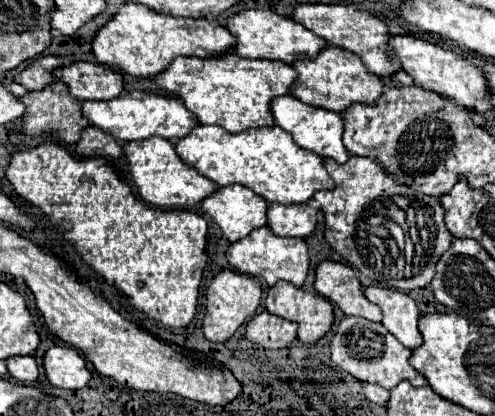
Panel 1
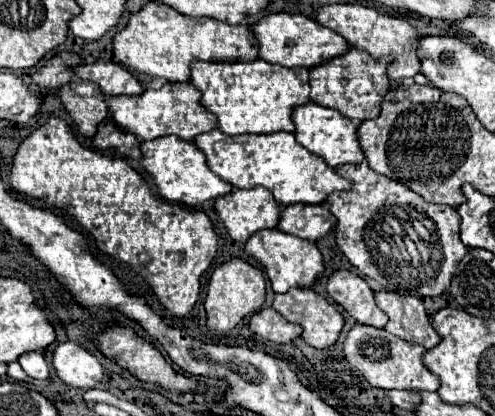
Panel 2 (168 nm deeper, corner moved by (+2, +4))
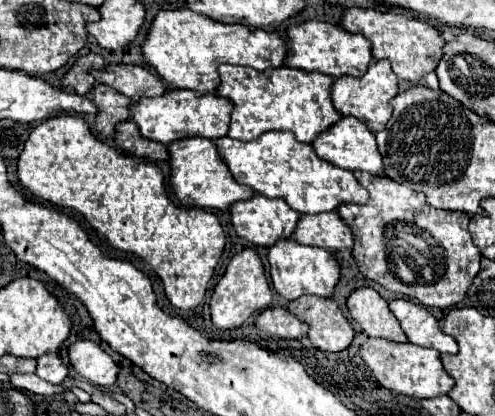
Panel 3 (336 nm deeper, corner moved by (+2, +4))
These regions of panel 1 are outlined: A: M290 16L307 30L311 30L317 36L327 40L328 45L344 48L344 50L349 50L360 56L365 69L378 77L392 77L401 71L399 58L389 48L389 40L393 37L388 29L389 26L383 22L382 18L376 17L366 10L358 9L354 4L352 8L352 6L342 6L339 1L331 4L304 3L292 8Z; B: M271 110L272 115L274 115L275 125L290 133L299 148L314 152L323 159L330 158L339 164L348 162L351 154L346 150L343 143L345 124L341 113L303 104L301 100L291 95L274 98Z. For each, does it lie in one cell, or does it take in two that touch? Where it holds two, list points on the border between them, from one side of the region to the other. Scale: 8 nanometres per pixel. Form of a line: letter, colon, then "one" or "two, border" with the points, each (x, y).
A: one
B: one

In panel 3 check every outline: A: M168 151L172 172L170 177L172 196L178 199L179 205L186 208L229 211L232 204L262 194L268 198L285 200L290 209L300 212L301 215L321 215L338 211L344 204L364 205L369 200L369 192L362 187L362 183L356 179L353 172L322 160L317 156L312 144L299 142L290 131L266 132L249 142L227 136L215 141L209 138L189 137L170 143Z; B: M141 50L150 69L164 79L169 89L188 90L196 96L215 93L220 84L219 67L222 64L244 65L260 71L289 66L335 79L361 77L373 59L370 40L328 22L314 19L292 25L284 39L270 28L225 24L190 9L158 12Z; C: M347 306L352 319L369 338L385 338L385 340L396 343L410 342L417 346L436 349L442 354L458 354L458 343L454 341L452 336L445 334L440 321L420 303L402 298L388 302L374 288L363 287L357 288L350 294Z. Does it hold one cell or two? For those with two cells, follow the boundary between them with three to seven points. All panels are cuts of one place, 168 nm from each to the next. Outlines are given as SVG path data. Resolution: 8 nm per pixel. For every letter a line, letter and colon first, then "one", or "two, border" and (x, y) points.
A: two, border (215, 141), (219, 156), (234, 178), (257, 193)
B: two, border (286, 38), (287, 53), (283, 61), (284, 65)
C: two, border (389, 302), (388, 306), (391, 314), (397, 320), (408, 341)

